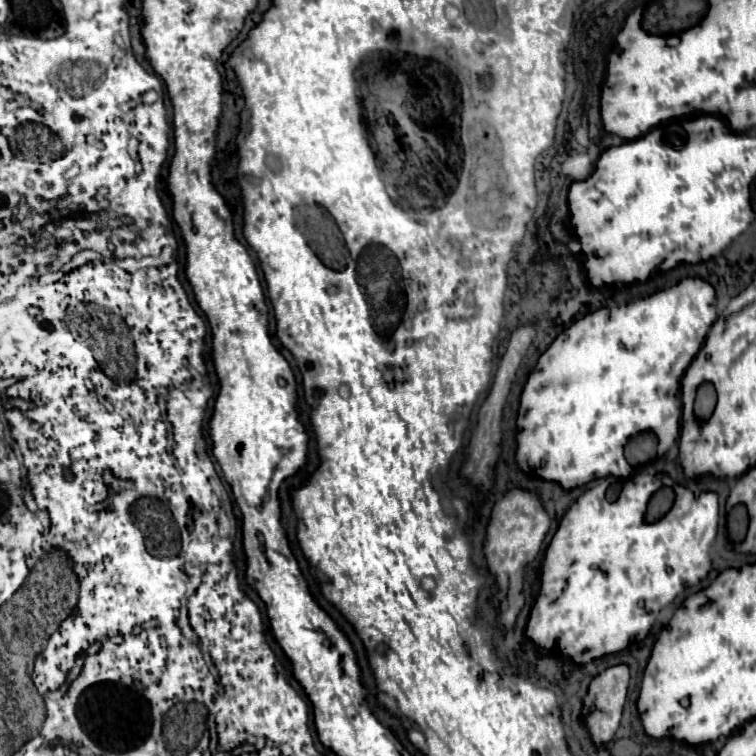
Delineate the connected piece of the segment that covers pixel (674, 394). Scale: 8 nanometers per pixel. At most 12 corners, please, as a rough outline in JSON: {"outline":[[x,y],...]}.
{"outline":[[687,278],[561,332],[521,392],[519,470],[629,478],[679,438],[715,320]]}

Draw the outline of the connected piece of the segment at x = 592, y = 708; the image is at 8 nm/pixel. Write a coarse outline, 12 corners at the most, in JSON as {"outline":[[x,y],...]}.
{"outline":[[625,664],[589,684],[581,714],[595,746],[607,744],[621,720],[629,684]]}

